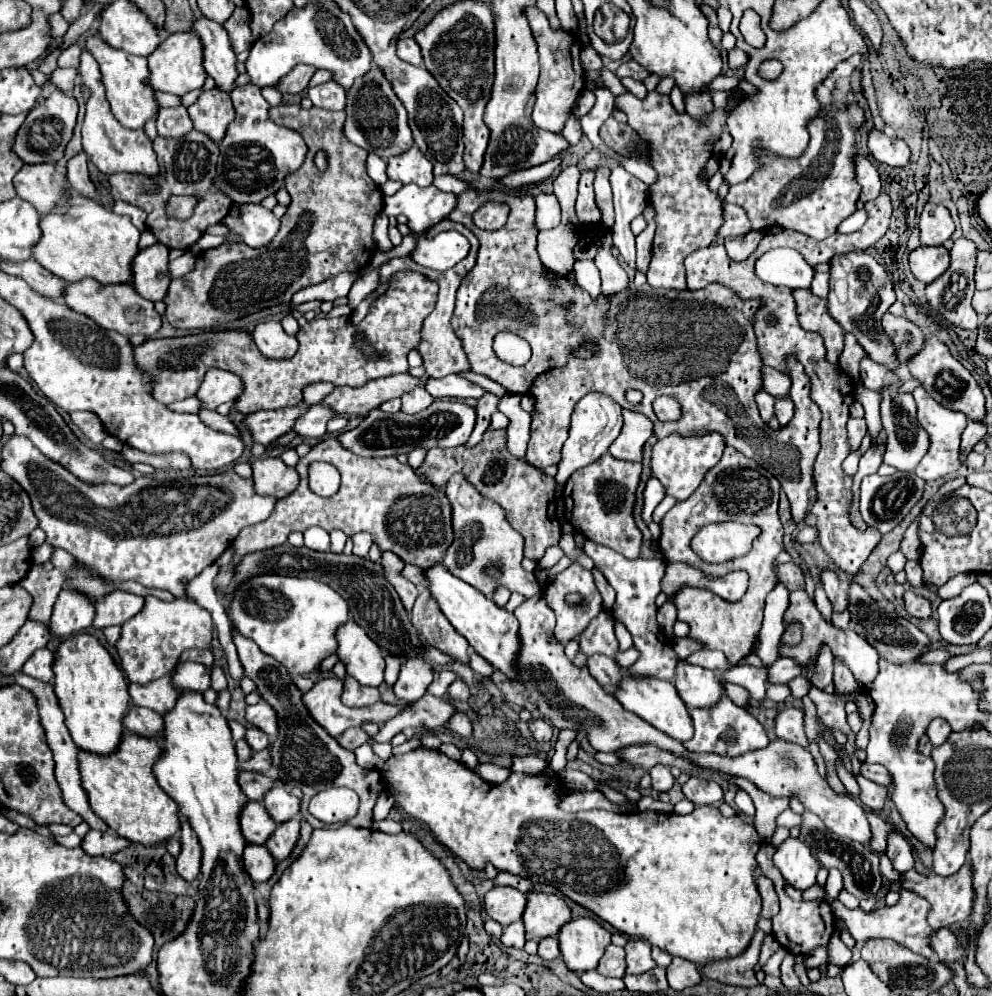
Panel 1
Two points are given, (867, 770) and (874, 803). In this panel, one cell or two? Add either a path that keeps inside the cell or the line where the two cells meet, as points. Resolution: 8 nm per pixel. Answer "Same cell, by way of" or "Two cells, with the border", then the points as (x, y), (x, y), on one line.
Two cells, with the border (860, 773), (864, 777), (866, 777), (866, 779), (873, 781), (875, 784), (883, 785), (884, 787), (887, 787), (887, 790), (890, 791)

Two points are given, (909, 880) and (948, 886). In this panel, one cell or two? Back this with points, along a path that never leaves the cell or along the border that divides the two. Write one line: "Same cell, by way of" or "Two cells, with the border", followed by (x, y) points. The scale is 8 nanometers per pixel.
Same cell, by way of (924, 880), (947, 887)

